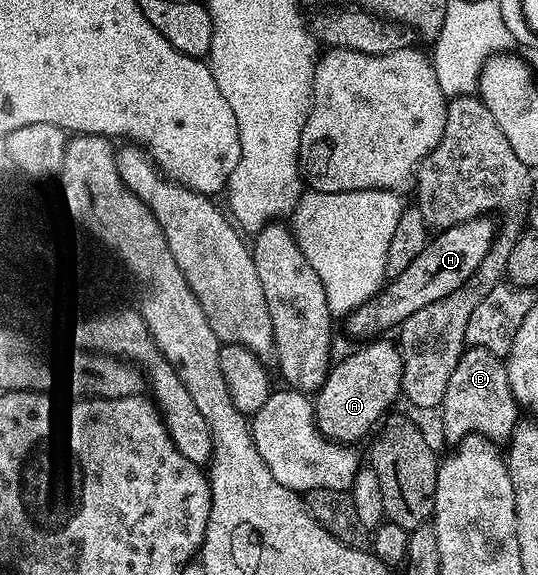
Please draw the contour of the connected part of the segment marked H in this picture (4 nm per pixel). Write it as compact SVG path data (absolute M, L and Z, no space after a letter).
M491 216L475 217L469 221L458 223L449 229L441 229L429 240L414 263L397 277L391 278L376 296L372 297L362 307L348 314L346 324L348 333L360 339L376 339L387 329L395 330L403 325L414 311L422 311L422 307L430 307L430 303L438 303L438 299L446 299L458 287L462 287L478 271L478 267L492 250L492 243L496 239L498 225Z

